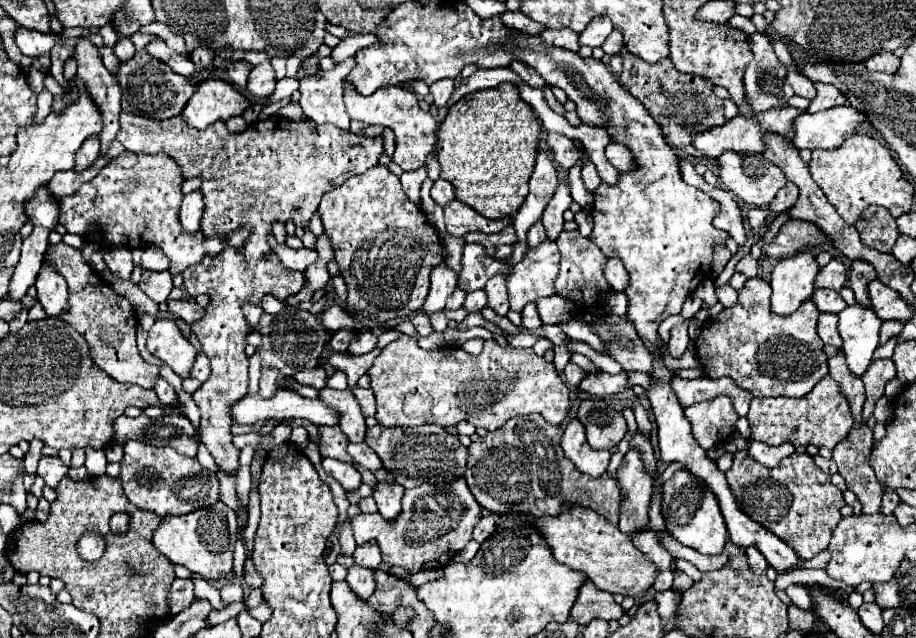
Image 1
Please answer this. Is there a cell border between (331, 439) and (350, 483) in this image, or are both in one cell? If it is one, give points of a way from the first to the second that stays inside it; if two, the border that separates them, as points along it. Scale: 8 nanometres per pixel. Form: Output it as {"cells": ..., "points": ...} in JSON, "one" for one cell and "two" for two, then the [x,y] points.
{"cells":"two","points":[[323,457],[331,457],[332,459],[337,459],[338,461],[343,461],[354,466]]}

